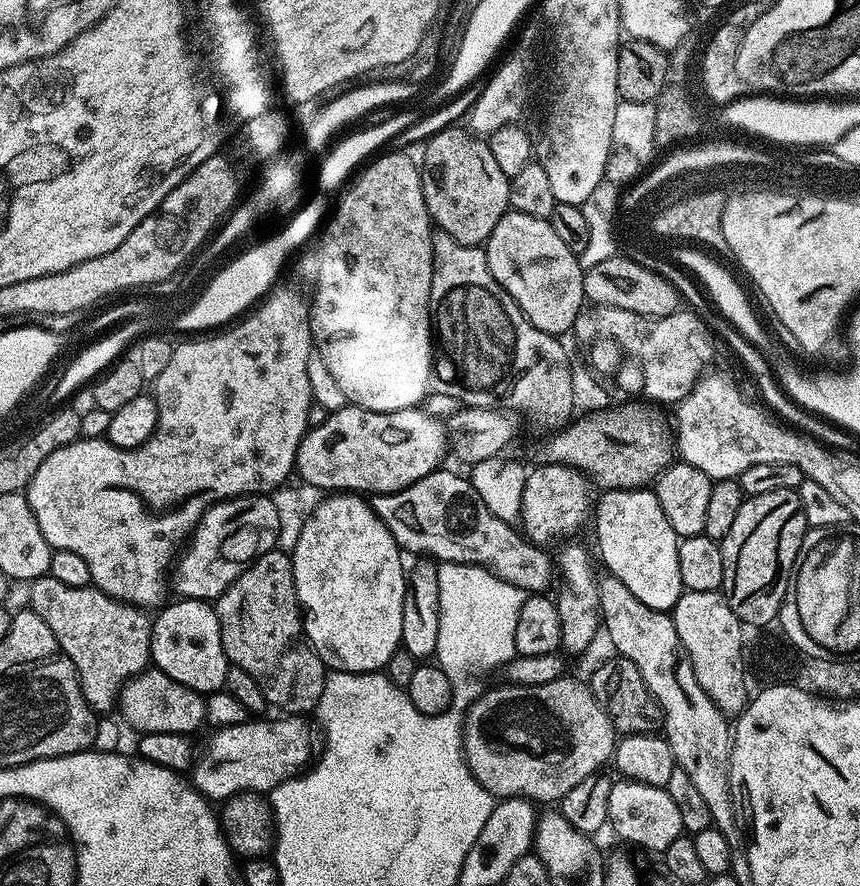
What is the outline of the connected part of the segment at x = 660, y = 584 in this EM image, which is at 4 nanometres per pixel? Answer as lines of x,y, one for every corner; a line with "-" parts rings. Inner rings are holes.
613,488
594,504
596,544
611,575
629,588
638,602
646,602
656,612
671,613
686,589
678,570
680,540
674,526
662,514
655,491
648,488

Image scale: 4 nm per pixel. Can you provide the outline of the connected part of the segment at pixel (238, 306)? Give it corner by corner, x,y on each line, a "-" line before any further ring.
304,208
281,230
280,236
272,236
269,240
246,249
241,256
234,257
220,273
215,273
211,277
212,288
208,289
207,296
204,296
200,304
181,321
184,325
184,334
200,334
205,330
216,330
235,321
241,314
247,313
277,283
276,275
279,274
280,267
287,262
288,255
299,244
306,243
311,238
312,231
314,236
317,231
315,228
315,214
310,209

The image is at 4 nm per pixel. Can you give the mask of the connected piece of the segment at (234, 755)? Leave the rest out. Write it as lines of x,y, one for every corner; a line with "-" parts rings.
299,715
283,718
250,718
245,724
219,729
208,749
199,753
190,772
191,783
209,801
223,802
239,792
271,793
282,782
301,775
313,759
312,728

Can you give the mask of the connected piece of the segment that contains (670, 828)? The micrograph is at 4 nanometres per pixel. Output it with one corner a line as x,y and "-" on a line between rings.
623,778
617,779
610,790
608,824
626,843
637,844
656,854
663,854
666,846
670,846
670,842
677,840
684,832
682,814
667,788
646,786
637,780

